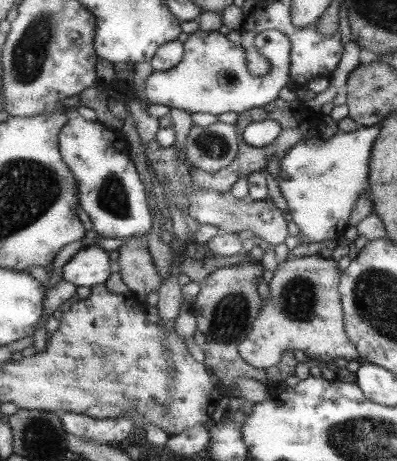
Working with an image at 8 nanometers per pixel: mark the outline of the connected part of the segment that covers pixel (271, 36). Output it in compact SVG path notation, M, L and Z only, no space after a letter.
M198 29L188 34L181 63L168 72L153 70L142 84L142 93L148 105L160 104L168 109L181 109L189 113L206 113L212 116L225 112L241 113L264 107L278 98L283 87L290 84L289 38L277 30L264 30L254 37L254 50L263 56L270 70L262 77L252 77L246 68L242 46L228 42L218 31Z

